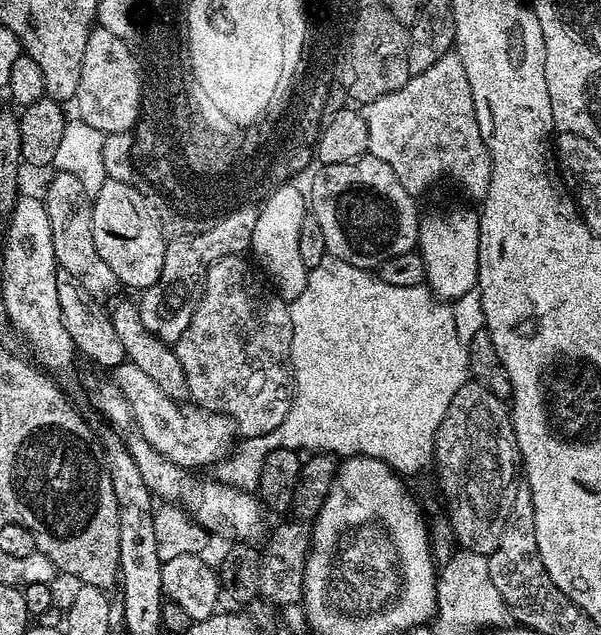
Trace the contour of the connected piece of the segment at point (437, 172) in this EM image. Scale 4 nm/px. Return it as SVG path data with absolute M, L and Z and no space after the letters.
M449 52L438 60L438 64L426 68L426 72L409 77L402 88L367 103L362 110L368 133L368 154L382 160L394 168L394 176L402 180L402 188L414 196L421 196L431 186L439 182L453 182L460 190L465 190L470 197L482 200L490 188L492 158L482 140L478 120L474 112L474 96L470 80L466 80L466 68L455 52Z

